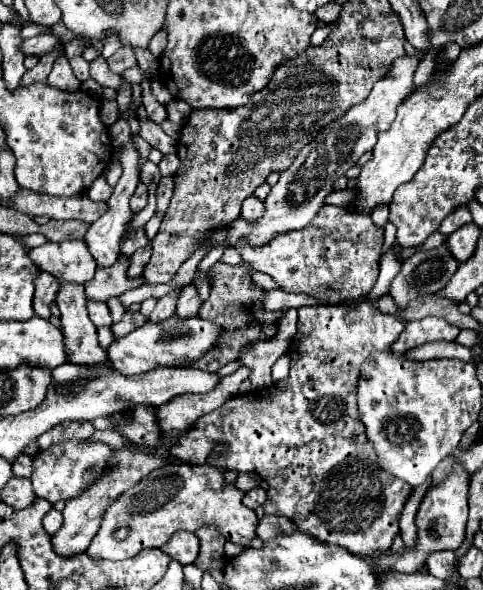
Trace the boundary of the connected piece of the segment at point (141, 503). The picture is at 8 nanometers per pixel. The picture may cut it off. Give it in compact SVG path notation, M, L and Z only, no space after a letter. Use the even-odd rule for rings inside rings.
M212 462L204 464L168 464L130 488L116 504L112 504L102 520L88 554L94 558L126 560L144 548L160 548L178 530L196 532L202 526L216 526L218 532L236 544L248 546L256 536L259 520L252 509L242 504L244 492L234 484L226 484L226 470Z

